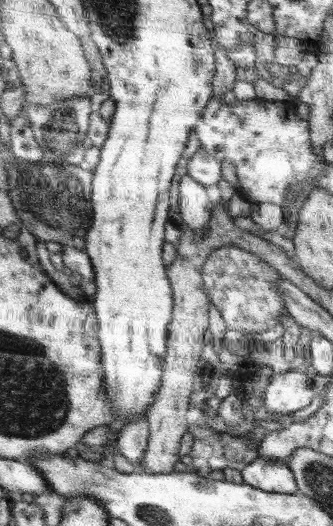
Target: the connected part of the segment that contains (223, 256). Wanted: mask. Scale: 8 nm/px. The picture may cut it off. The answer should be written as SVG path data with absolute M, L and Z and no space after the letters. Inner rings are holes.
M228 245L210 252L202 268L202 281L207 296L219 310L226 328L254 336L273 328L286 310L278 293L280 274L261 256L246 249Z

